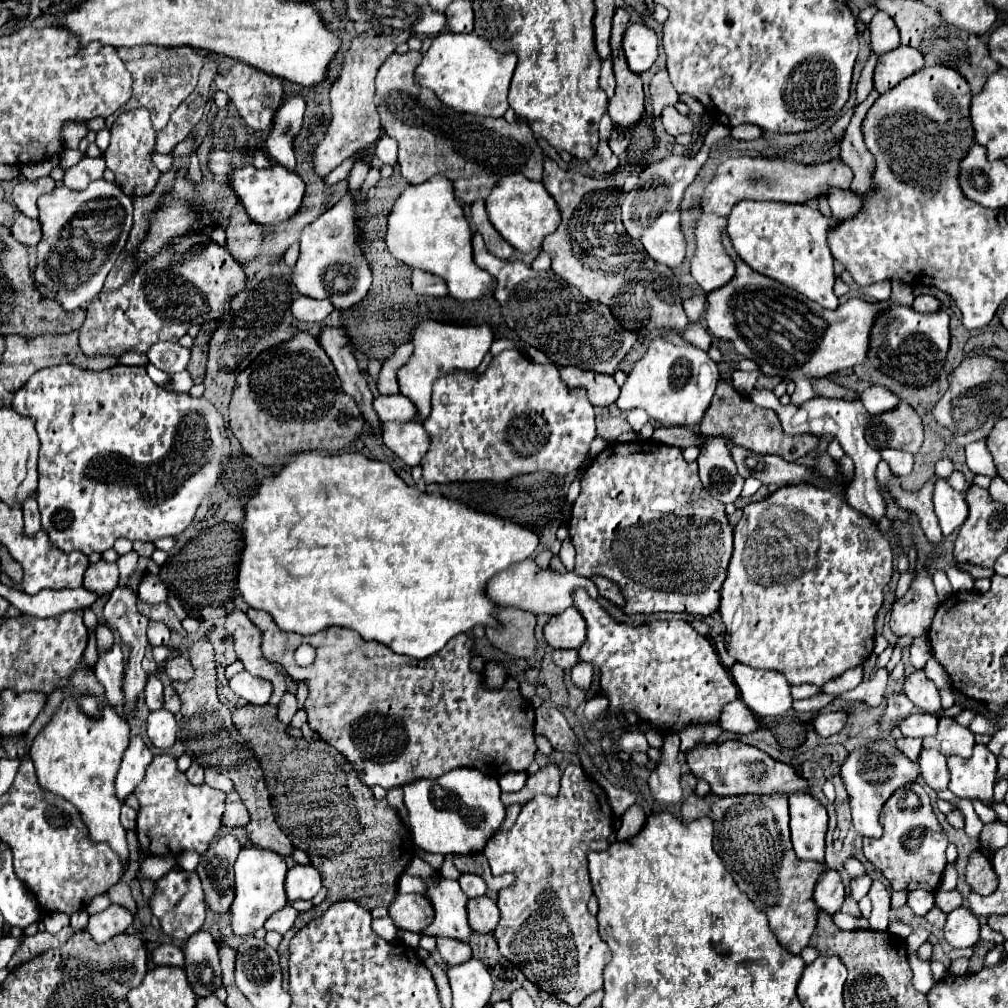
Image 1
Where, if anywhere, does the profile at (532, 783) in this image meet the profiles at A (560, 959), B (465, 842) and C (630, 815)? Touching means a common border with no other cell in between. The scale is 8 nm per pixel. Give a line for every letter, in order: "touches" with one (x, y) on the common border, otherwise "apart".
A: touches (547, 794)
B: touches (501, 800)
C: apart

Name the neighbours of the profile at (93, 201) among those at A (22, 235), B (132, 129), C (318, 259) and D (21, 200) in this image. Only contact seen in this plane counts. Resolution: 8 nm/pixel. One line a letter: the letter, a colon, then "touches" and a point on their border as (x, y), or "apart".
A: touches (41, 232)
B: touches (122, 189)
C: apart
D: touches (39, 196)

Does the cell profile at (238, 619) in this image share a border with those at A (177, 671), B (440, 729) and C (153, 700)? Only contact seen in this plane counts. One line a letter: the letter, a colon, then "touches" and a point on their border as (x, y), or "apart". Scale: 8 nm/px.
A: apart
B: touches (261, 642)
C: apart

